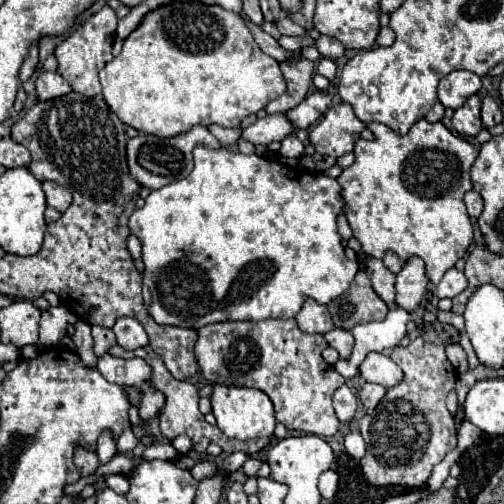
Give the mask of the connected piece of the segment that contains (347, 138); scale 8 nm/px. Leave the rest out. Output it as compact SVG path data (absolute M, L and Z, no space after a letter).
M337 103L331 105L323 119L311 129L309 141L317 153L341 157L353 151L353 145L363 129L365 123L355 117L353 107L347 103Z

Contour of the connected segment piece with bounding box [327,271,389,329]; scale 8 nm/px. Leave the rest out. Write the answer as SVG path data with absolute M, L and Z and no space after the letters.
M359 271L351 287L341 297L333 299L327 307L331 311L335 327L341 329L353 329L355 325L369 321L381 321L389 311L387 305L373 291L365 271Z

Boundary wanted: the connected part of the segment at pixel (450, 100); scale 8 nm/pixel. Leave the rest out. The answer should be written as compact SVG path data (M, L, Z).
M453 71L439 83L439 101L445 107L459 109L471 95L481 89L481 79L471 71Z

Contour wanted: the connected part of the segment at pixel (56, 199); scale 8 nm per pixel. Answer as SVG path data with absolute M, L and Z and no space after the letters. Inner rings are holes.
M43 181L43 191L45 191L45 197L47 197L47 205L57 209L57 211L67 211L67 207L71 205L71 193L61 187L59 183L53 183L53 181Z

